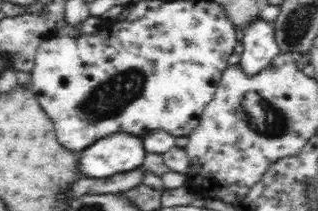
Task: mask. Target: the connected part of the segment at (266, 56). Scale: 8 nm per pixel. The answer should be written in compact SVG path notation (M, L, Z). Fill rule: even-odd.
M259 19L244 30L242 53L237 67L248 78L258 76L280 53L273 37L273 25Z

